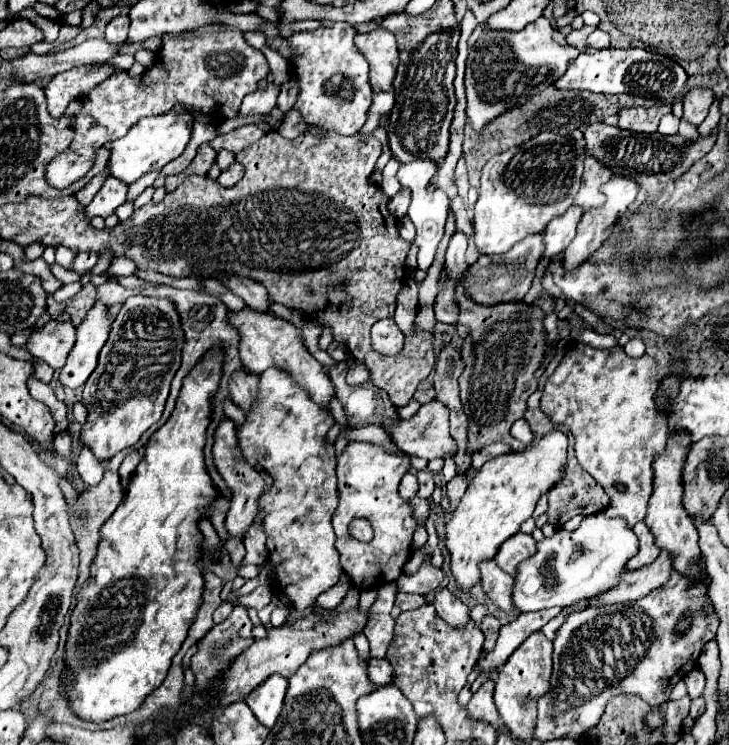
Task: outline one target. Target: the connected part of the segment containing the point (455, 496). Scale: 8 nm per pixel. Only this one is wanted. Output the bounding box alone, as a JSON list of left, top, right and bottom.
[445,475,467,506]

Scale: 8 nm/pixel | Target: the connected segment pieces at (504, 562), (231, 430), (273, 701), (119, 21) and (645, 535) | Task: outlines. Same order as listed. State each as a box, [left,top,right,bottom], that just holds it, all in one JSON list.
[[495,532,537,576],[213,418,265,540],[245,674,289,728],[105,14,129,42],[627,522,661,570]]

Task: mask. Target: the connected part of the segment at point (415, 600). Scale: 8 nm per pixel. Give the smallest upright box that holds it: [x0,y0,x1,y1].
[395,592,425,610]

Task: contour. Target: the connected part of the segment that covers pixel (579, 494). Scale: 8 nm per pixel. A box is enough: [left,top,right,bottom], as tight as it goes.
[547,440,609,528]

